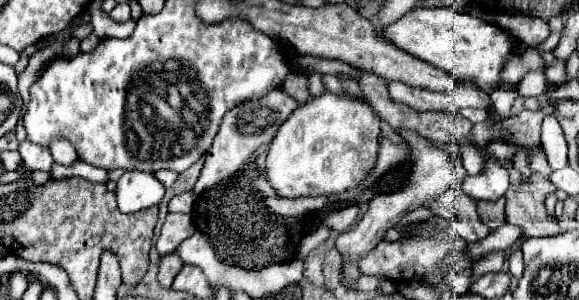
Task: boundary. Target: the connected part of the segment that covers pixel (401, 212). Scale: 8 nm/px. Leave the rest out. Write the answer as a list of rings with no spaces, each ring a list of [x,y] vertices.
[[[414,129],[410,131],[400,131],[400,135],[412,145],[412,155],[410,155],[410,161],[412,161],[412,171],[410,171],[410,179],[408,183],[400,189],[400,191],[394,191],[394,193],[384,193],[384,195],[374,195],[370,199],[370,209],[368,213],[362,217],[362,221],[352,227],[350,231],[344,231],[338,239],[336,239],[336,249],[340,251],[342,259],[344,259],[344,265],[342,265],[342,275],[346,279],[356,279],[360,275],[358,267],[356,267],[356,257],[358,255],[366,255],[368,251],[374,249],[374,245],[378,241],[382,241],[384,233],[394,227],[406,213],[414,211],[416,207],[422,207],[426,199],[432,199],[432,197],[438,197],[442,191],[446,191],[446,171],[452,171],[452,165],[454,165],[454,157],[452,155],[446,155],[446,151],[442,149],[432,149],[428,145],[426,139],[422,139],[420,135],[416,135]]]

